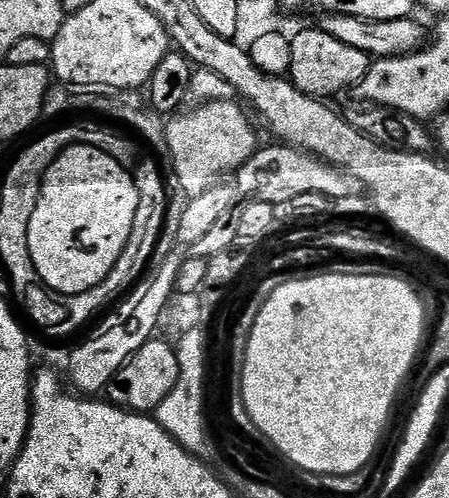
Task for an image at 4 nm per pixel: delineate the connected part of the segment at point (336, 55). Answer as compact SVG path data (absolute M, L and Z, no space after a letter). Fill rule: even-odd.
M318 26L293 33L290 36L290 45L292 66L288 79L305 96L330 98L326 96L334 96L353 84L361 85L372 63L372 57L364 54L364 50L356 50L356 46L347 46L346 43L340 42L340 38L332 38L332 34L322 31Z

